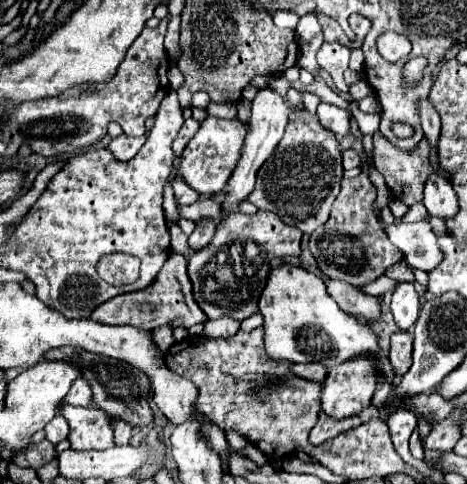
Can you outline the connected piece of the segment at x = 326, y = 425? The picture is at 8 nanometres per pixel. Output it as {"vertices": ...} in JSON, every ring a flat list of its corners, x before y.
{"vertices":[[321,412,317,424,311,430,309,442,313,442,313,446,319,446,321,442,325,442,329,438,335,438,337,434,347,432,347,430,359,426,359,424,361,424,361,418,359,416,349,416,349,418,337,420,337,418,329,418,325,412]]}

